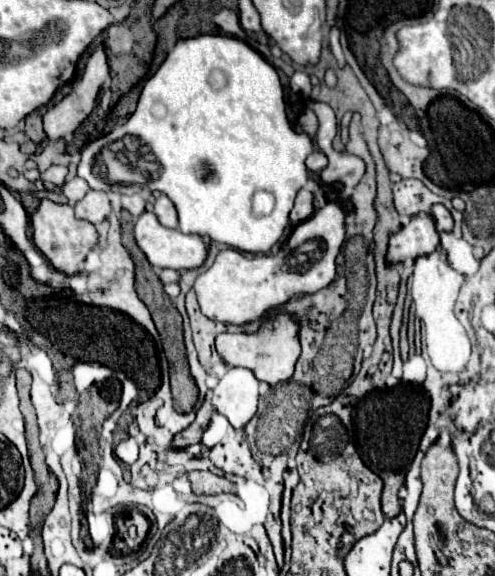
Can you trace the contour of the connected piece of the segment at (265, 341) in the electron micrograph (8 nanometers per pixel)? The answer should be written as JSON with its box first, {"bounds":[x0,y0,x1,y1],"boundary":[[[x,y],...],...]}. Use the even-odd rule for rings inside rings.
{"bounds":[215,311,301,385],"boundary":[[[275,311],[271,313],[271,321],[265,319],[257,333],[221,333],[215,339],[217,353],[229,367],[245,367],[257,375],[259,381],[267,385],[277,385],[279,381],[287,381],[295,371],[295,361],[301,353],[301,347],[297,343],[297,323],[291,321],[285,313]]]}

